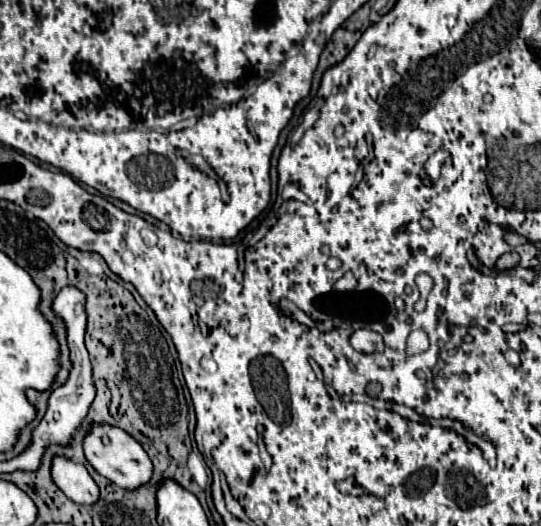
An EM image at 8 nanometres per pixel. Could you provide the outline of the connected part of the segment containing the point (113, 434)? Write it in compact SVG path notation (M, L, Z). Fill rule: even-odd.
M94 424L92 432L84 438L84 454L98 474L106 476L110 482L124 490L136 490L144 486L146 482L150 482L154 472L152 460L148 458L144 448L120 428L100 428L100 424Z

